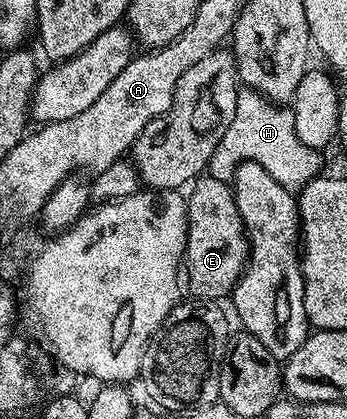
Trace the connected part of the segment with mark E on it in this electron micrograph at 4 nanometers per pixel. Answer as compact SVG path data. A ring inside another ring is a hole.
M208 175L198 177L188 190L185 210L189 220L183 262L187 285L189 281L190 291L197 296L194 298L205 303L220 302L220 297L232 294L249 261L249 235L243 227L230 182Z

